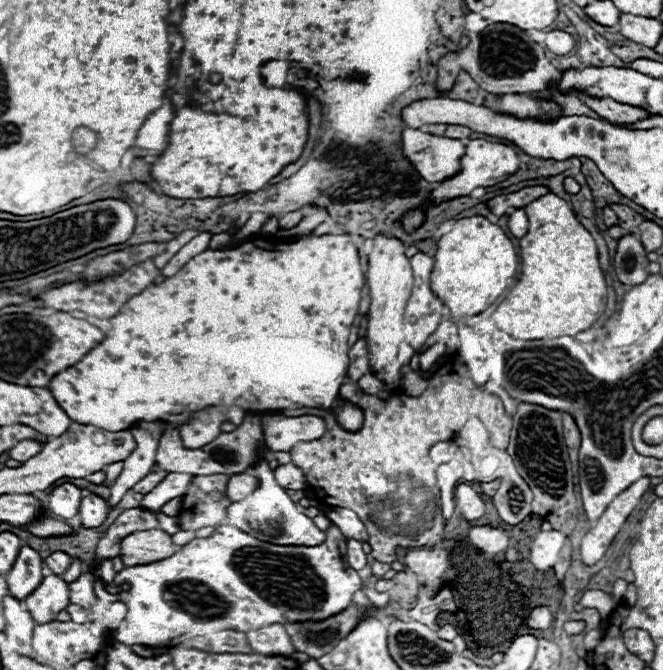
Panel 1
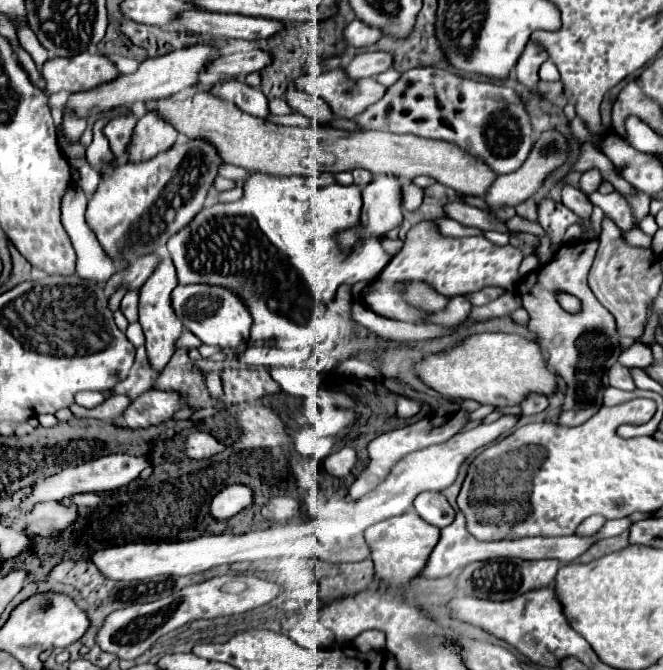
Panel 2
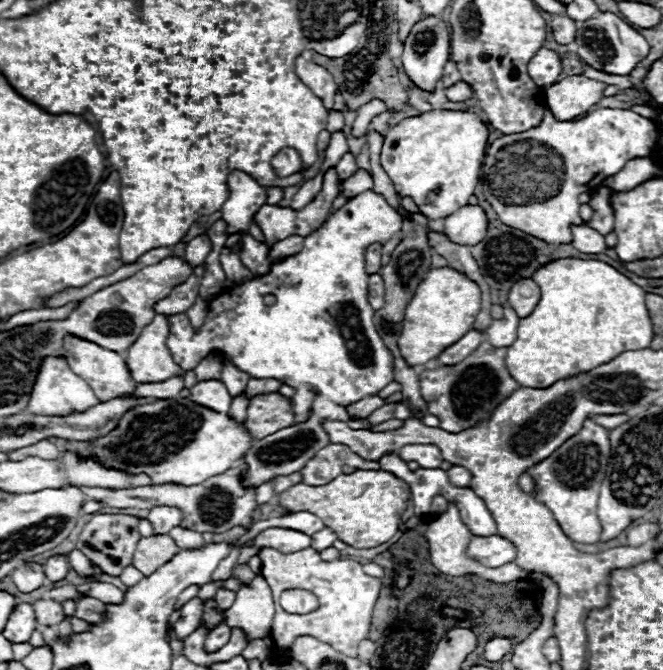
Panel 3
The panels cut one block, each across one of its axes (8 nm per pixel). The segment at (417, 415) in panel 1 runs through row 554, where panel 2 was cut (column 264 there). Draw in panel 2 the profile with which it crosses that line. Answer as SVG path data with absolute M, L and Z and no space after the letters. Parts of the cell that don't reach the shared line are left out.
M228 368L222 372L224 398L222 402L236 404L238 400L262 398L264 394L276 394L280 388L268 372L252 368Z

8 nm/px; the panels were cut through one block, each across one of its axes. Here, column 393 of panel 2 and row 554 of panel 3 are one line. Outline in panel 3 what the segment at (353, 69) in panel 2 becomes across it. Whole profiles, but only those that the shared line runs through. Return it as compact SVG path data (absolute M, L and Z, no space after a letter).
M56 554L54 558L50 558L46 564L44 564L44 572L46 576L52 580L52 582L58 582L62 580L70 570L70 564L68 564L68 558L62 556L62 554Z

